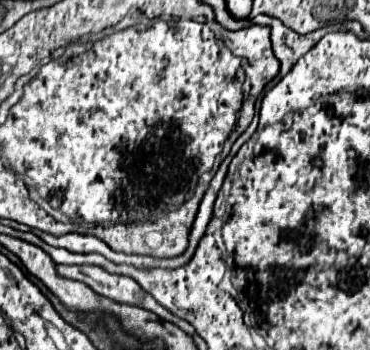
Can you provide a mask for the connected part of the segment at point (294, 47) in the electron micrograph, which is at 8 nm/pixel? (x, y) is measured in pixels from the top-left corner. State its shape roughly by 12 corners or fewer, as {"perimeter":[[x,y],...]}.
{"perimeter":[[261,17],[271,27],[273,53],[279,77],[311,49],[329,27],[297,35],[281,21]]}

